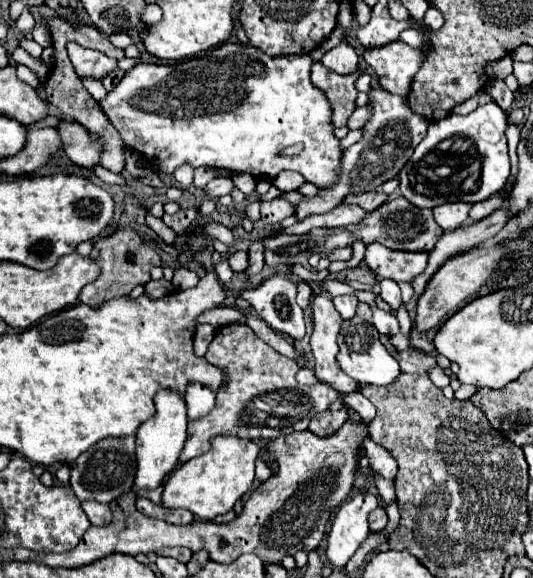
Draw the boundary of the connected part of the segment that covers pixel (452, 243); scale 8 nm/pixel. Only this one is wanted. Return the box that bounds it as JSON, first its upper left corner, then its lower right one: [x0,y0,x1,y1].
[406,208,510,310]

